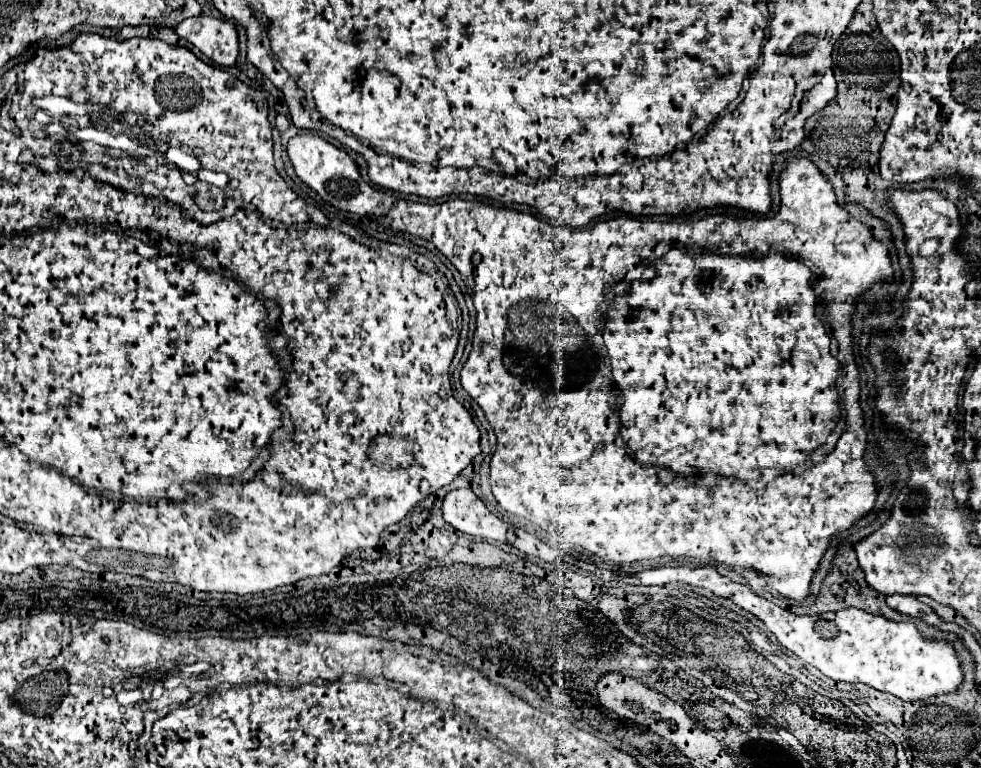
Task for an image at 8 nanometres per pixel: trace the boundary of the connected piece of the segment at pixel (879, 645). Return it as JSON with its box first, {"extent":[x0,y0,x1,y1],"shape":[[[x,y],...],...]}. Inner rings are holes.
{"extent":[624,566,962,700],"shape":[[[712,566],[697,568],[654,568],[636,575],[624,576],[625,583],[644,586],[660,586],[669,582],[682,582],[695,588],[710,588],[720,598],[730,598],[740,608],[752,612],[770,632],[778,638],[780,646],[792,650],[800,660],[816,666],[832,680],[844,682],[862,682],[876,690],[890,692],[904,700],[918,700],[938,694],[948,694],[958,690],[962,682],[960,660],[950,642],[926,640],[914,624],[890,622],[884,616],[874,616],[858,608],[842,608],[838,612],[824,612],[812,616],[800,616],[786,608],[776,606],[774,602],[754,594],[748,586],[722,578]],[[706,582],[706,584],[704,584]]]}

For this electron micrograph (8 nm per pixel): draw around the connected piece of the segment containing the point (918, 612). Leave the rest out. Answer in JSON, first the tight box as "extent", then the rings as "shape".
{"extent":[886,594,926,618],"shape":[[[894,594],[894,596],[886,598],[886,604],[892,610],[896,610],[904,616],[910,616],[910,618],[922,618],[922,612],[924,612],[924,606],[926,606],[914,596],[900,596],[900,594]]]}

